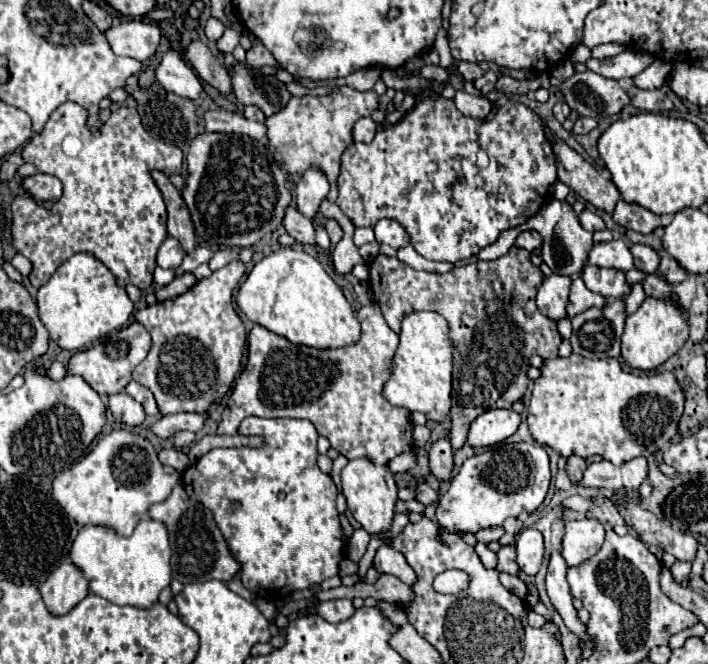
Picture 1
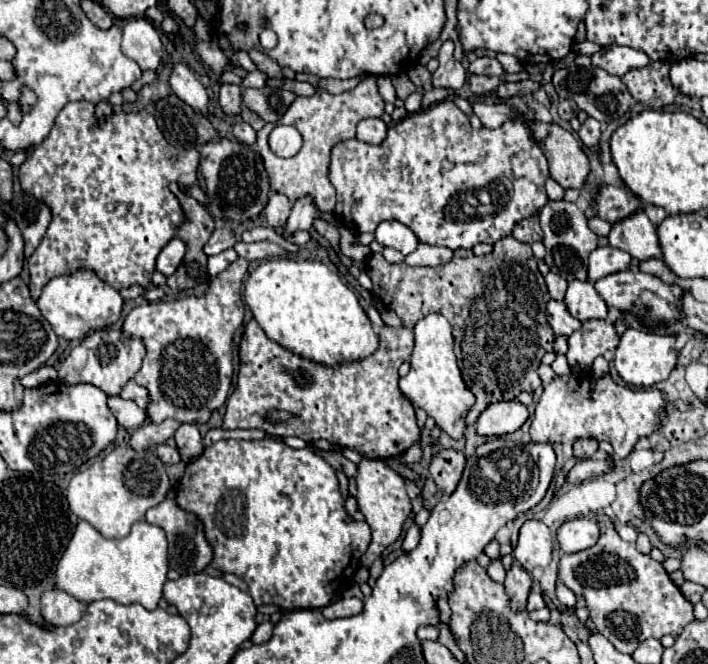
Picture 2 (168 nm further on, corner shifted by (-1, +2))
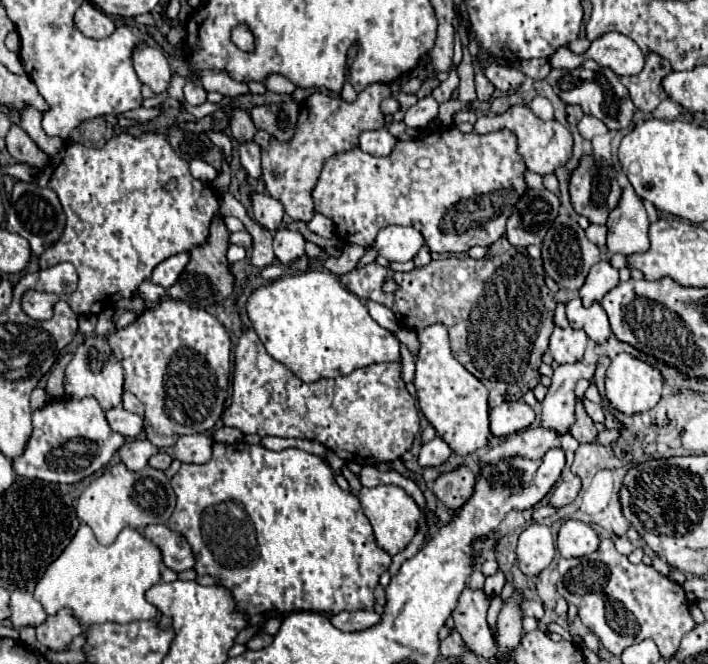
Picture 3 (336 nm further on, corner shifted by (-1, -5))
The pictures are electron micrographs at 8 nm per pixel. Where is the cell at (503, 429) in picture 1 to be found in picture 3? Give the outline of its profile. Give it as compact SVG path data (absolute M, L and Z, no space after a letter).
M505 401L489 413L489 429L495 437L507 437L511 433L527 429L535 419L533 409L523 401Z

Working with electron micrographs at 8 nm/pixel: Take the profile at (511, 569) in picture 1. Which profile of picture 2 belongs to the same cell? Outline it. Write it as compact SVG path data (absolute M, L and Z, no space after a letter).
M513 562L511 570L507 572L507 578L505 578L505 592L509 596L511 612L525 610L529 590L531 590L531 578L529 578L529 574L521 568L521 564Z

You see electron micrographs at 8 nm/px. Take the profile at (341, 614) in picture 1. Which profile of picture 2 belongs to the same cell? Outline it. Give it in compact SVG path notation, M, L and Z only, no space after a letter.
M341 598L335 600L333 604L325 606L321 612L325 618L333 620L333 618L347 618L347 616L355 616L363 610L363 602L359 598Z

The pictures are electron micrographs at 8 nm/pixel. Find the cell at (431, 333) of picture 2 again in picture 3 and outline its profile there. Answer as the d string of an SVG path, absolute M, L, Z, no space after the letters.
M433 323L419 333L419 357L415 373L417 401L427 421L437 429L437 435L457 455L471 455L487 445L489 439L489 391L453 357L449 345L449 333L441 323Z

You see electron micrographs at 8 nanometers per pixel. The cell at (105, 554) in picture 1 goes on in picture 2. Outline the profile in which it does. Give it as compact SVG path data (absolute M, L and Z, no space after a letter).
M81 520L75 534L55 568L55 588L71 594L83 604L95 600L115 600L119 604L139 602L147 610L155 610L167 580L167 538L161 528L141 520L131 532L119 540L103 538L89 522Z

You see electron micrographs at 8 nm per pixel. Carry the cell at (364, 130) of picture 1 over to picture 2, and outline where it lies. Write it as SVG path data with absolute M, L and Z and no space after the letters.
M365 118L357 126L357 140L367 144L381 144L387 136L387 124L381 118Z

